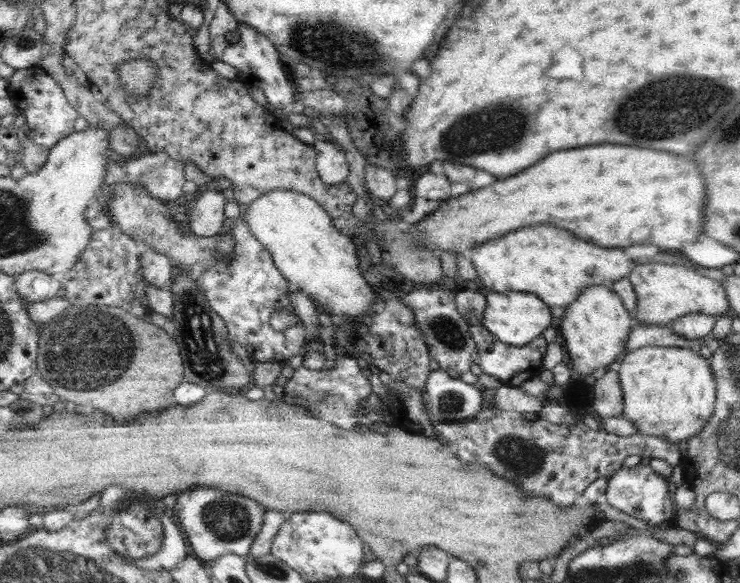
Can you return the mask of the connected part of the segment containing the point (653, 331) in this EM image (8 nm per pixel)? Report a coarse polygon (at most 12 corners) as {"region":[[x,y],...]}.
{"region":[[638,324],[632,328],[625,353],[643,346],[714,349],[712,334],[703,340],[685,340],[669,326]]}

